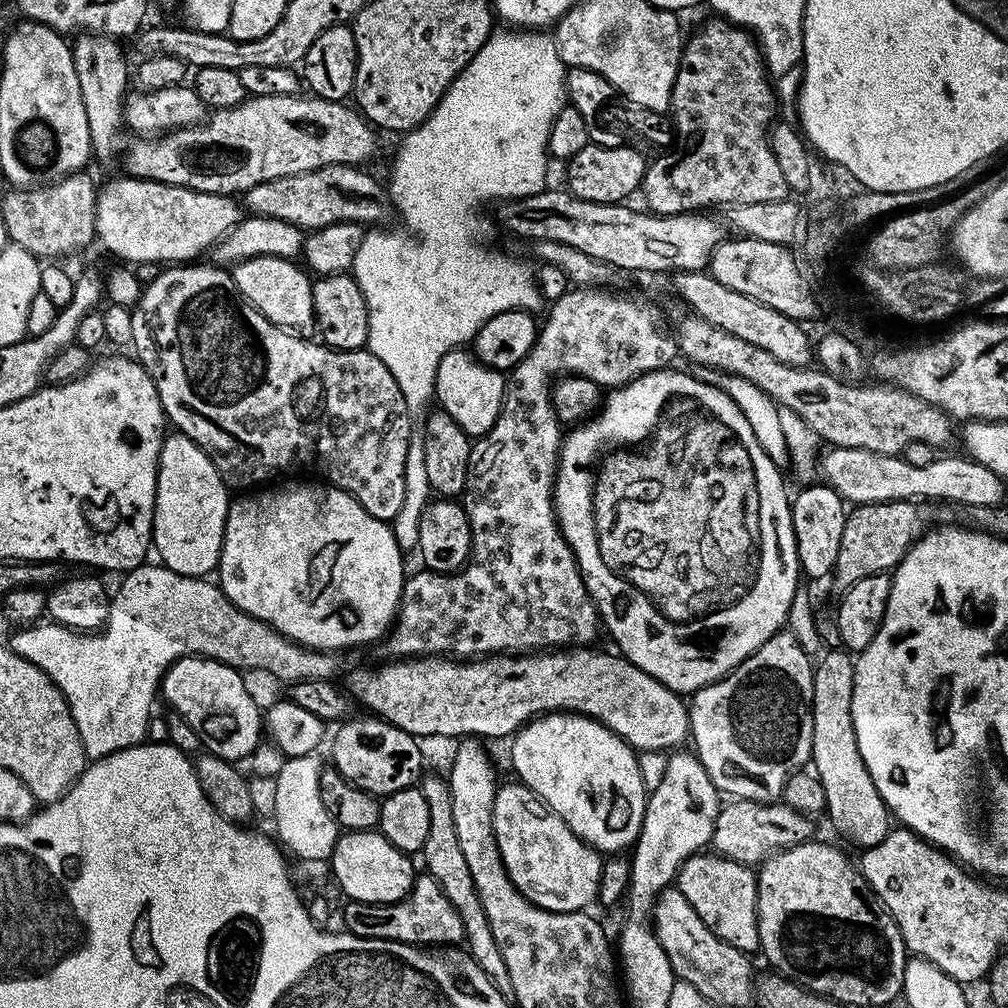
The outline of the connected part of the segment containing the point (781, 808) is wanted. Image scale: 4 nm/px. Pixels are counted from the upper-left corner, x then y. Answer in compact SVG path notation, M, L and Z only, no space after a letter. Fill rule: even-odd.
M737 800L725 803L717 814L713 828L711 847L727 860L749 866L759 865L774 852L807 844L813 839L813 821L797 808L783 802L759 804L753 800Z

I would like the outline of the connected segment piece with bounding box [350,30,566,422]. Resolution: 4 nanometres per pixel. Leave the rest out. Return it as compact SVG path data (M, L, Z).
M504 30L508 32L493 31L487 42L474 54L474 58L465 68L456 75L456 81L446 90L446 94L438 102L435 108L424 123L413 128L411 132L403 137L400 149L396 152L396 161L392 164L392 177L386 180L386 191L391 207L400 215L404 228L408 232L387 232L384 226L375 230L365 231L362 238L362 246L358 246L358 254L354 258L350 269L351 275L356 277L358 286L366 298L366 310L370 318L370 334L368 335L367 351L373 352L394 374L394 382L398 382L398 390L402 390L402 398L408 407L409 417L413 421L420 422L425 419L426 409L433 403L436 395L436 375L442 358L450 351L459 349L461 346L473 339L476 331L481 328L494 314L502 314L506 310L522 310L523 312L535 313L536 307L542 304L540 291L536 285L536 277L533 269L527 268L516 256L499 256L491 252L484 243L492 236L492 224L476 212L483 204L491 200L495 202L507 202L510 200L522 200L526 196L533 196L536 192L545 191L544 179L548 176L548 139L550 138L550 126L554 118L560 113L560 109L566 104L566 69L562 58L556 53L556 41L547 31L544 30Z

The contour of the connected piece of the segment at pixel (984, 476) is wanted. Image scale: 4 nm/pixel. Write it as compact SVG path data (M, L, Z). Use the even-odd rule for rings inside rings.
M833 448L823 453L820 472L825 483L850 504L879 504L882 501L927 500L966 505L999 507L1005 500L1005 479L975 460L938 456L926 466L912 466L902 456L874 454L857 448Z

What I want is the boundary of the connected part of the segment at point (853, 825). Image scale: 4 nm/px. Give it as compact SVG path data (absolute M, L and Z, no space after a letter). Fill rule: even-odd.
M844 650L827 651L813 669L811 765L826 793L827 819L857 849L873 848L892 828L892 816L858 751L853 724L853 657Z

